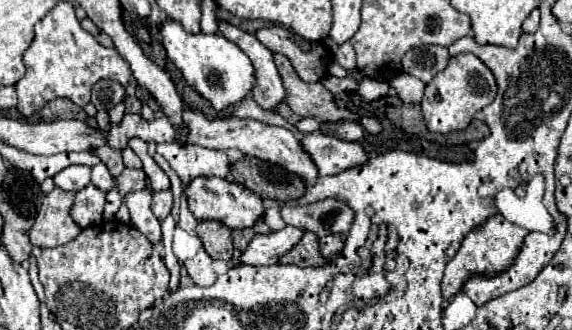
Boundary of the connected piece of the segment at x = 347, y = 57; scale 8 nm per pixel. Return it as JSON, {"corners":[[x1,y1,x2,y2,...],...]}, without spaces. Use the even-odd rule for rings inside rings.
{"corners":[[350,42,340,44,338,50,334,52,334,60,336,60,342,68,346,68,346,70,350,70,350,66,356,64,356,58,354,58,354,56,356,56,356,54,354,54,354,48,350,46]]}

